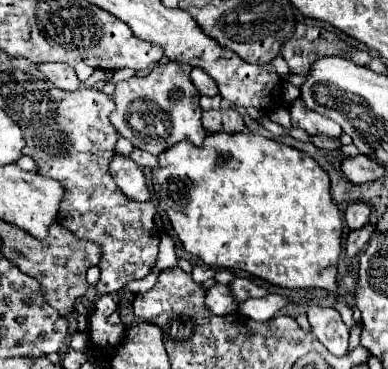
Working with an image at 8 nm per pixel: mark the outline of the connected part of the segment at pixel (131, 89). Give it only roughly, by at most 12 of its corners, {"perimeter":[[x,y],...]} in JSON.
{"perimeter":[[188,64],[118,82],[110,122],[160,156],[202,146]]}

